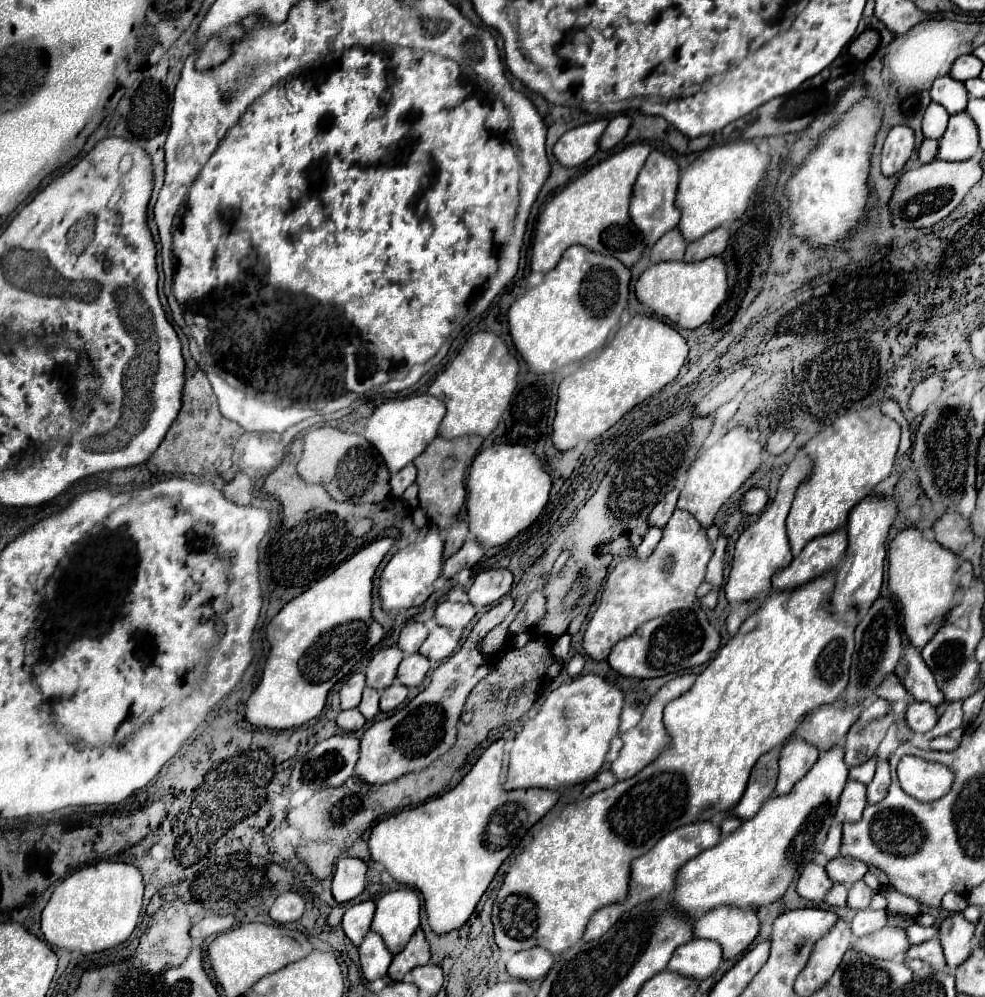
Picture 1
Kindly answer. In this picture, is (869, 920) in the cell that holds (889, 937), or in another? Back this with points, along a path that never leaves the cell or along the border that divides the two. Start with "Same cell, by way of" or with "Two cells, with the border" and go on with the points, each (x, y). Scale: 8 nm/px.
Two cells, with the border (855, 938), (862, 938), (863, 936), (873, 934), (873, 932), (882, 930), (886, 925)

